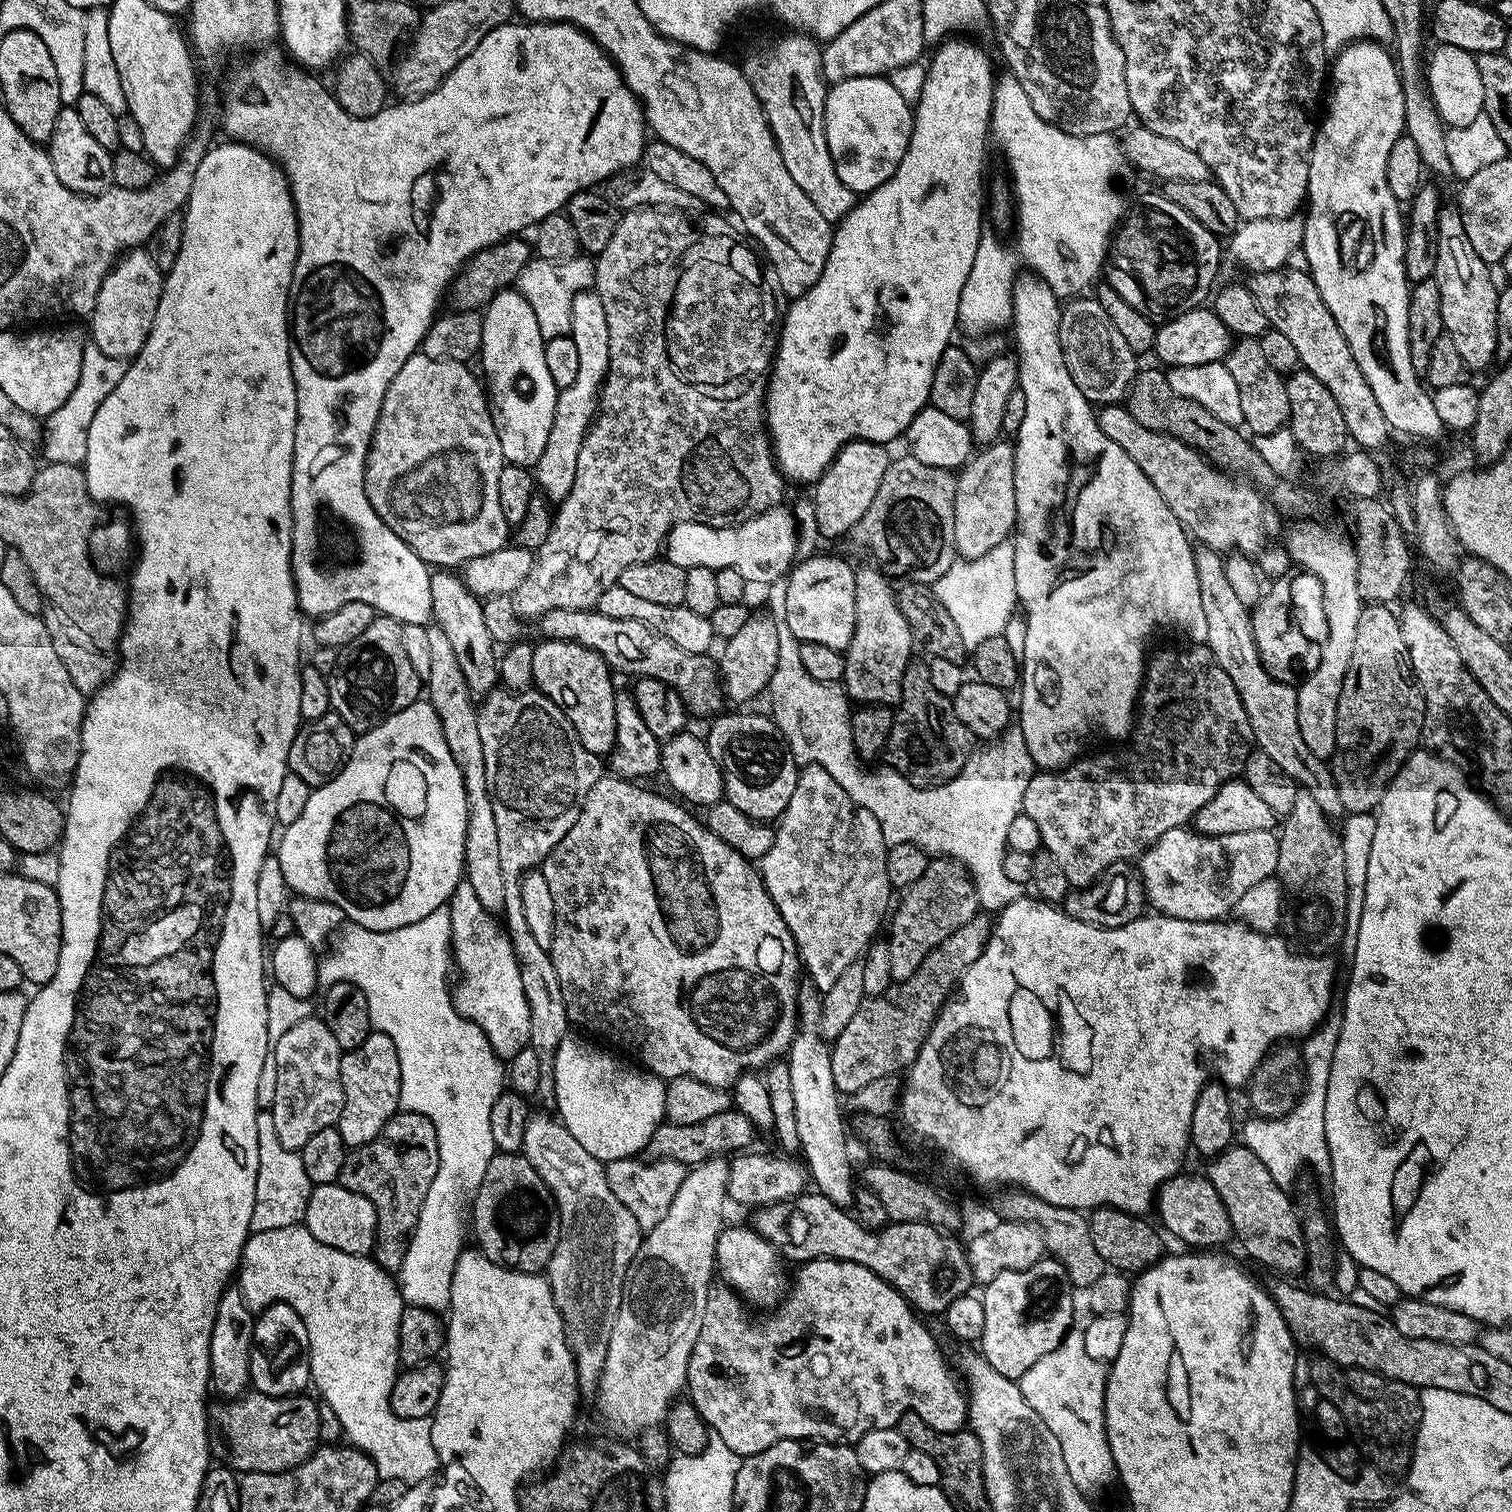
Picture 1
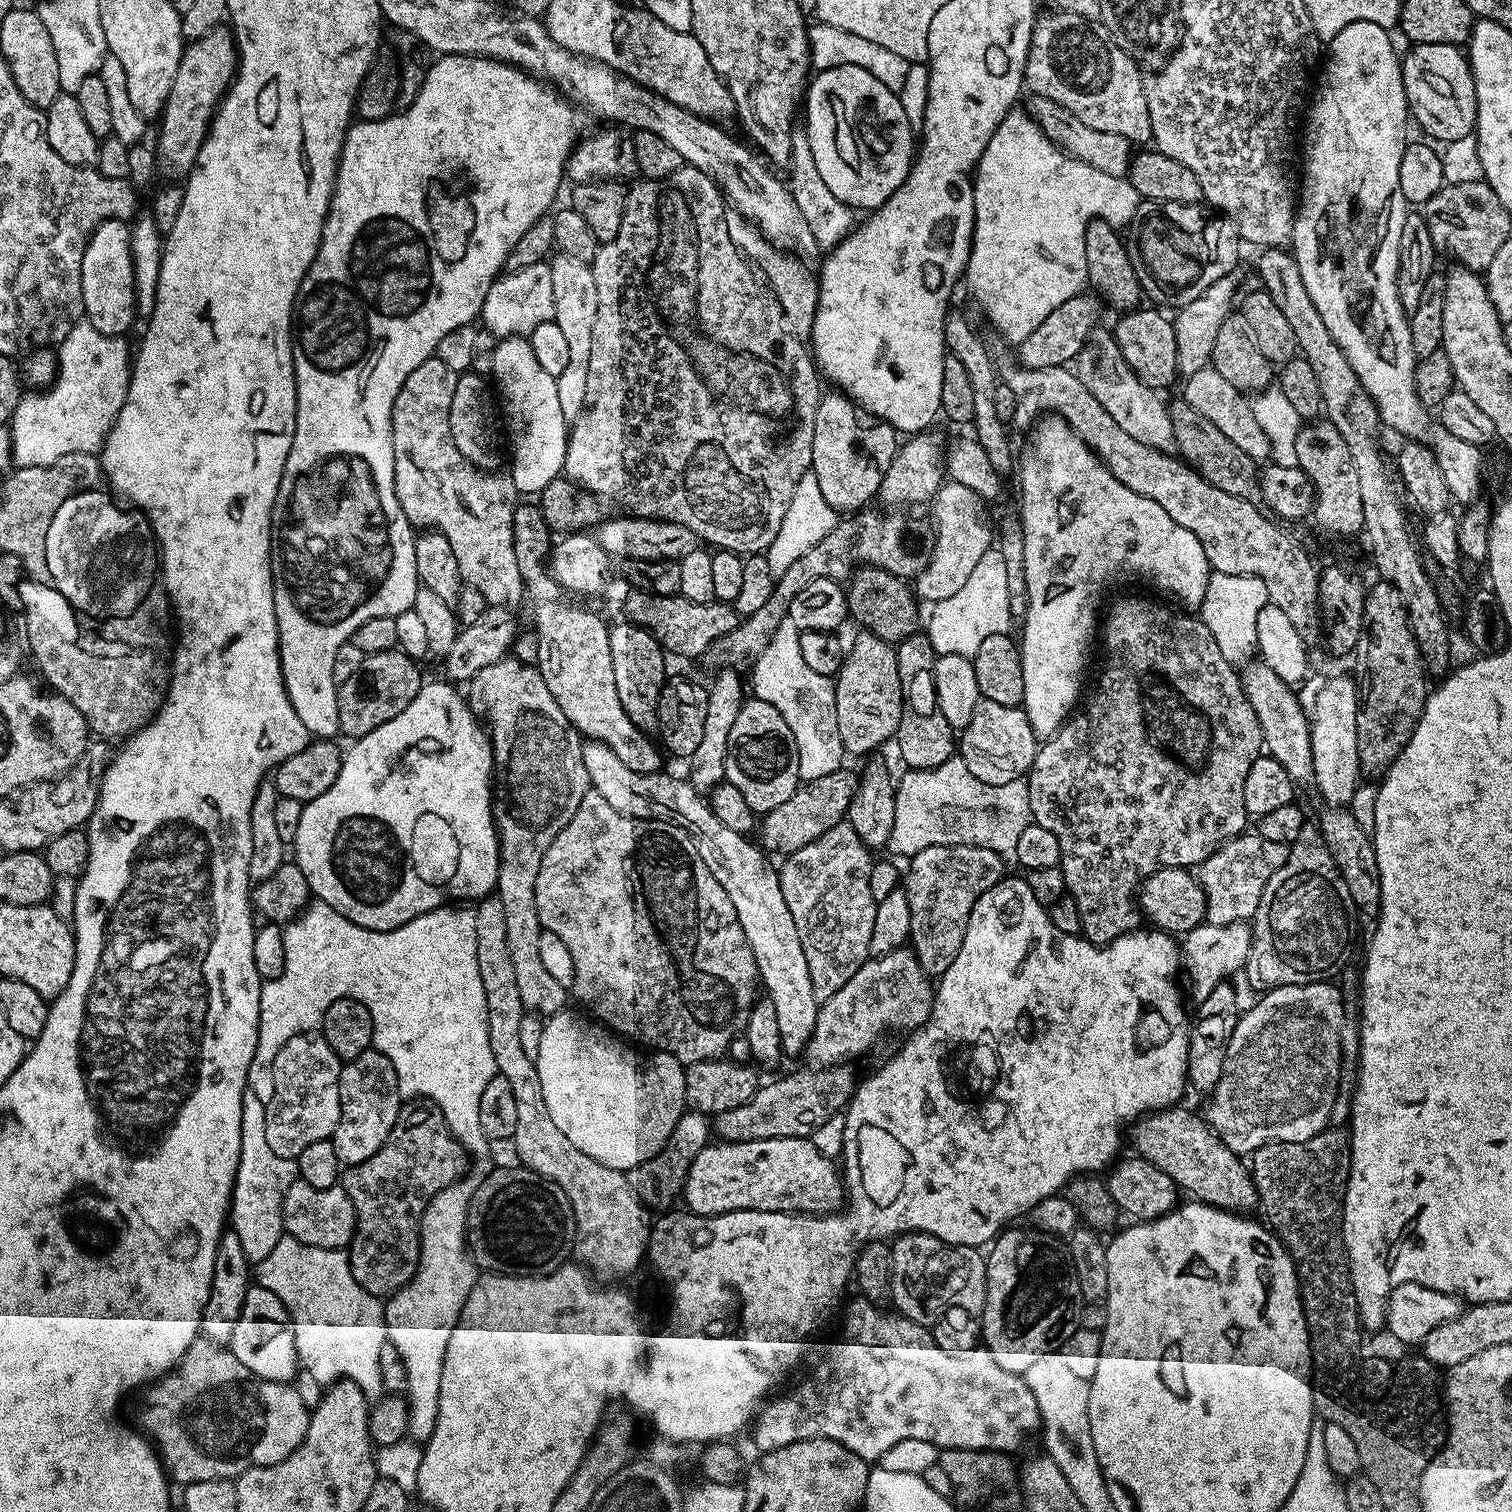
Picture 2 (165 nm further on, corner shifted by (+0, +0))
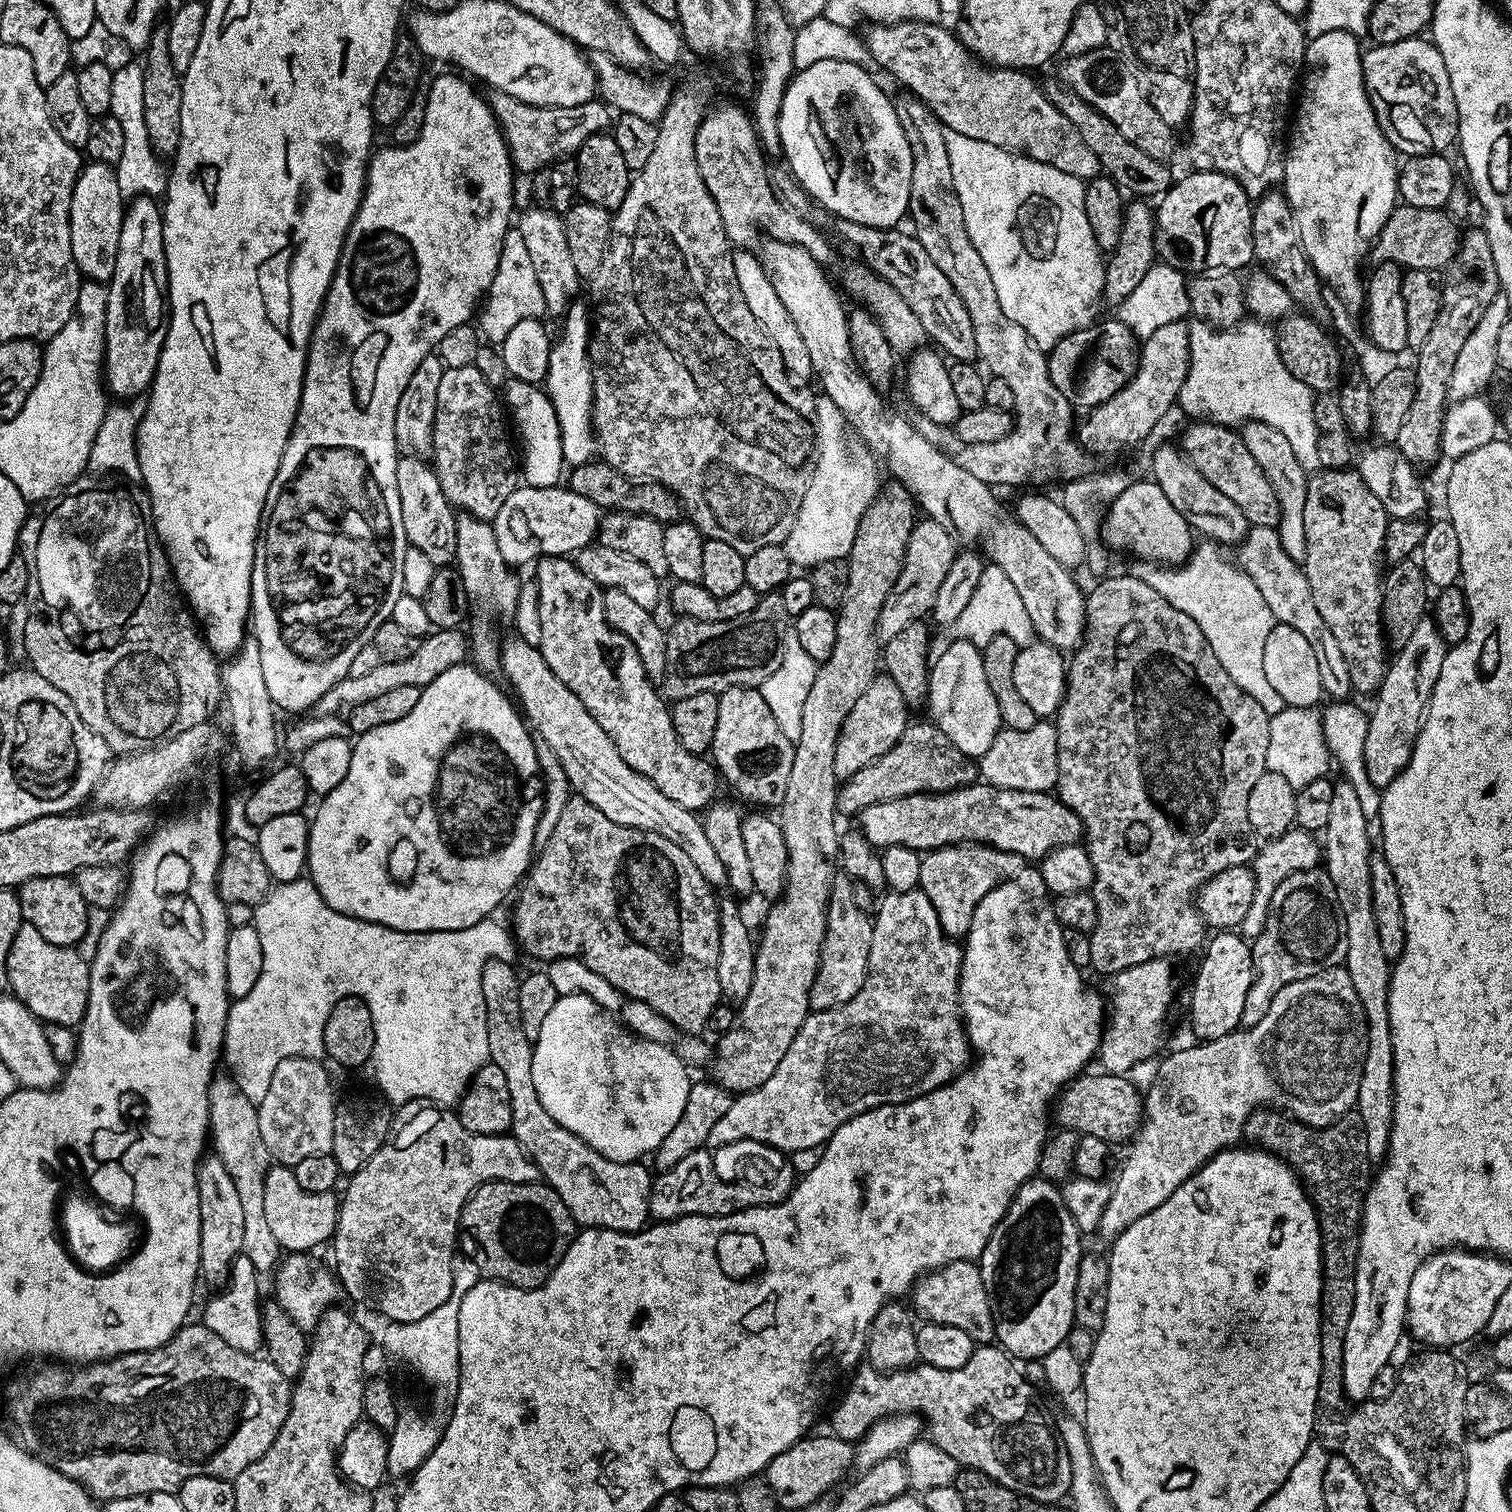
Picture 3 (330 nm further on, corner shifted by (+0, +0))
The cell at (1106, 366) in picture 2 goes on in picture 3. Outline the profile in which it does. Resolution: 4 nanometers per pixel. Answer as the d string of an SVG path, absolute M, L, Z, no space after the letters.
M1171 443L1162 445L1153 456L1150 472L1156 484L1162 486L1162 494L1170 498L1170 506L1174 506L1174 510L1178 510L1178 514L1182 514L1182 518L1186 518L1188 525L1199 535L1200 532L1204 535L1201 537L1222 546L1235 546L1248 535L1250 525L1246 514L1242 514L1242 510L1238 510L1236 503L1230 502L1222 490L1214 490L1214 486L1210 486L1210 482L1198 474L1196 467L1179 447Z

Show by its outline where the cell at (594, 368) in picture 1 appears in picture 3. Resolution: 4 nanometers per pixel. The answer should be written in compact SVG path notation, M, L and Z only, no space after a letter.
M547 206L539 207L528 208L521 216L519 213L518 230L522 234L522 242L526 242L526 251L530 253L534 274L538 274L538 286L542 286L544 307L549 313L553 312L560 318L577 299L576 291L582 284L582 277L578 270L574 270L574 261L570 258L570 245L566 243L566 230L561 213L553 212Z

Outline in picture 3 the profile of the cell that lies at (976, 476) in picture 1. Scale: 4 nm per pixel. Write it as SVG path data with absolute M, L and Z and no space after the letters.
M927 518L917 519L912 533L908 539L908 545L904 551L904 565L898 578L892 584L892 589L886 594L886 602L882 602L882 608L876 622L876 639L883 642L895 638L910 622L924 620L932 611L932 603L938 594L938 586L942 586L942 578L946 578L946 570L954 562L958 555L957 541L951 532L942 527L938 522Z

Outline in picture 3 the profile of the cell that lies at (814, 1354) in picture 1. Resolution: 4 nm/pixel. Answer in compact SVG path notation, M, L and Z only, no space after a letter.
M999 1346L977 1347L970 1362L966 1362L966 1366L958 1366L958 1370L938 1370L938 1366L917 1363L913 1367L885 1374L871 1366L857 1367L854 1372L856 1377L848 1393L832 1412L831 1431L840 1440L859 1442L873 1424L879 1424L889 1416L915 1414L926 1421L927 1439L942 1446L942 1450L946 1450L946 1454L950 1454L957 1465L978 1470L994 1478L994 1482L1028 1496L1031 1500L1059 1505L1060 1499L1065 1499L1070 1490L1070 1454L1062 1447L1055 1427L1036 1405L1032 1397L1033 1385L1026 1379L1025 1373L1019 1372L1016 1367L1017 1361Z

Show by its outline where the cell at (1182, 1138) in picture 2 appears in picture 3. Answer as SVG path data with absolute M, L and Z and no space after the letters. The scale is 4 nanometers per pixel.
M1101 1071L1100 1076L1081 1074L1060 1090L1054 1101L1054 1120L1060 1128L1072 1128L1081 1136L1102 1138L1113 1145L1131 1141L1140 1130L1144 1114L1141 1089L1136 1089L1124 1074Z

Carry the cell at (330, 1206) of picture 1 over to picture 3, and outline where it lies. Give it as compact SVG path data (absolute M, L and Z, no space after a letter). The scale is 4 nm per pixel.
M269 1167L263 1203L266 1223L270 1225L270 1231L274 1233L274 1238L278 1238L285 1253L311 1253L311 1248L316 1248L319 1244L327 1245L336 1232L336 1219L340 1213L337 1197L332 1192L310 1194L310 1190L302 1190L291 1167Z

